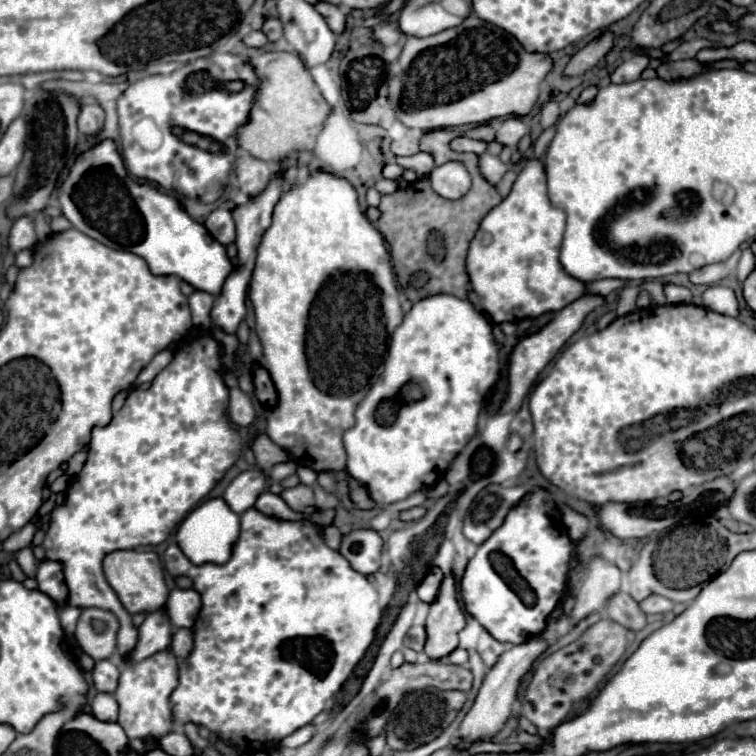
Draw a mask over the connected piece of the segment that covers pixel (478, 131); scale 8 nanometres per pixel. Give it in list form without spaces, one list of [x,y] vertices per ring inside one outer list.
[[[478,125],[478,127],[474,127],[474,129],[470,129],[470,131],[466,131],[464,133],[466,137],[472,137],[472,139],[494,139],[494,129],[490,127],[490,125]]]

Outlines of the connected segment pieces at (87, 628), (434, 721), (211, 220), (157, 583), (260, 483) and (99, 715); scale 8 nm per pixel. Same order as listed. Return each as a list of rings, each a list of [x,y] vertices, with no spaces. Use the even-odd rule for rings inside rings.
[[[82,609],[76,625],[76,641],[94,661],[102,661],[116,651],[118,619],[104,609]]]
[[[434,687],[406,693],[390,717],[392,723],[386,725],[384,735],[386,735],[388,747],[392,751],[404,751],[404,749],[416,749],[422,743],[430,743],[454,721],[454,717],[462,709],[464,701],[466,701],[466,695],[462,691],[440,691]]]
[[[214,209],[206,221],[204,221],[204,227],[210,231],[210,235],[222,243],[222,245],[230,245],[234,243],[234,221],[232,221],[232,215],[230,215],[230,209]]]
[[[118,549],[104,557],[104,575],[110,587],[118,593],[122,605],[130,613],[158,609],[158,605],[166,603],[168,589],[164,585],[164,569],[160,557],[154,551],[136,551],[136,549]]]
[[[244,471],[226,489],[224,501],[234,513],[244,513],[250,509],[260,493],[266,491],[268,475],[264,471]]]
[[[98,693],[94,697],[94,701],[90,703],[90,709],[92,709],[92,715],[100,721],[116,721],[118,703],[116,703],[114,695],[110,695],[110,693]]]

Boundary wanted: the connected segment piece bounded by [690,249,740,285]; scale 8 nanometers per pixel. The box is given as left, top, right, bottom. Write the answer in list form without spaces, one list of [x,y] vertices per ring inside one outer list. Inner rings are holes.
[[[740,249],[732,253],[732,257],[728,257],[726,261],[720,261],[720,263],[714,263],[714,265],[706,265],[702,269],[696,269],[690,273],[690,281],[696,283],[696,285],[712,285],[724,277],[728,277],[734,269],[736,269],[736,263],[740,259]]]

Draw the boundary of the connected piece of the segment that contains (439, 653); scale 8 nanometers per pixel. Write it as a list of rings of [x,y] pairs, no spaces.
[[[444,577],[438,597],[430,603],[430,613],[426,621],[426,655],[430,659],[442,659],[446,657],[446,653],[454,651],[464,625],[466,619],[456,599],[456,581],[454,577]]]

